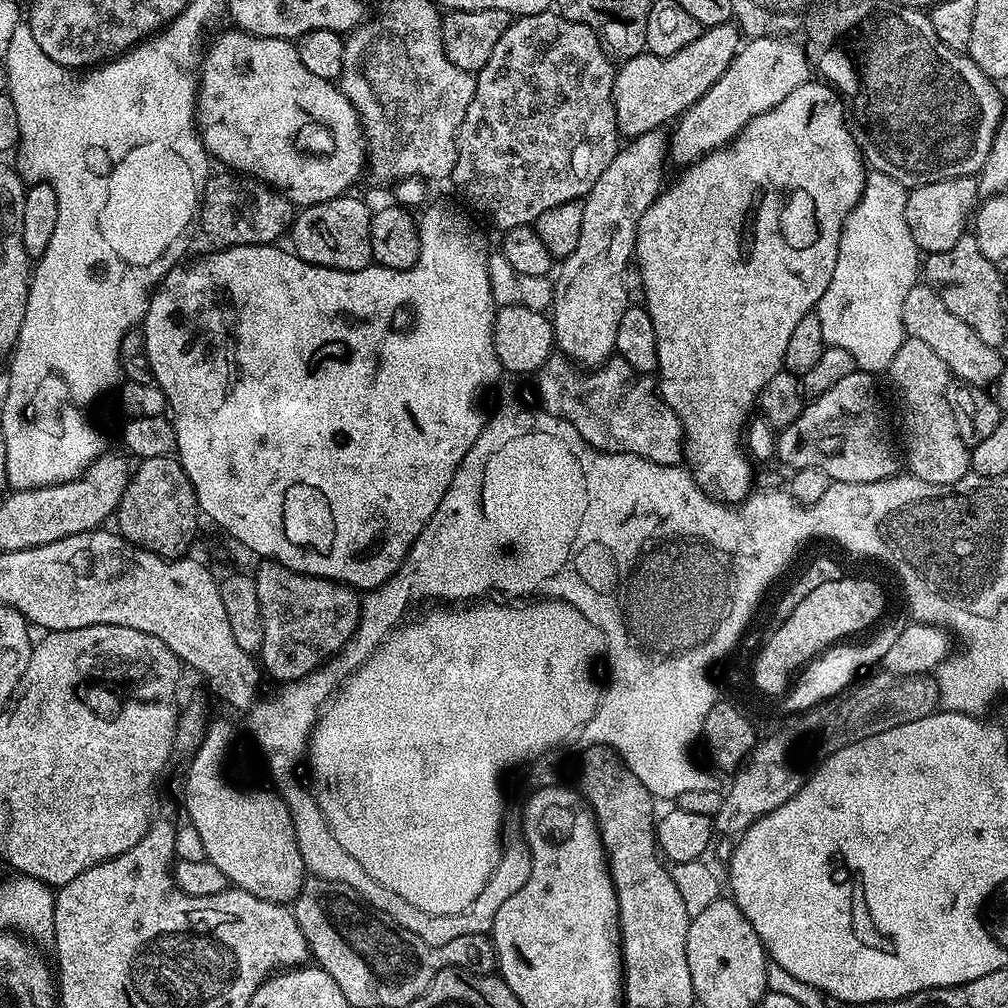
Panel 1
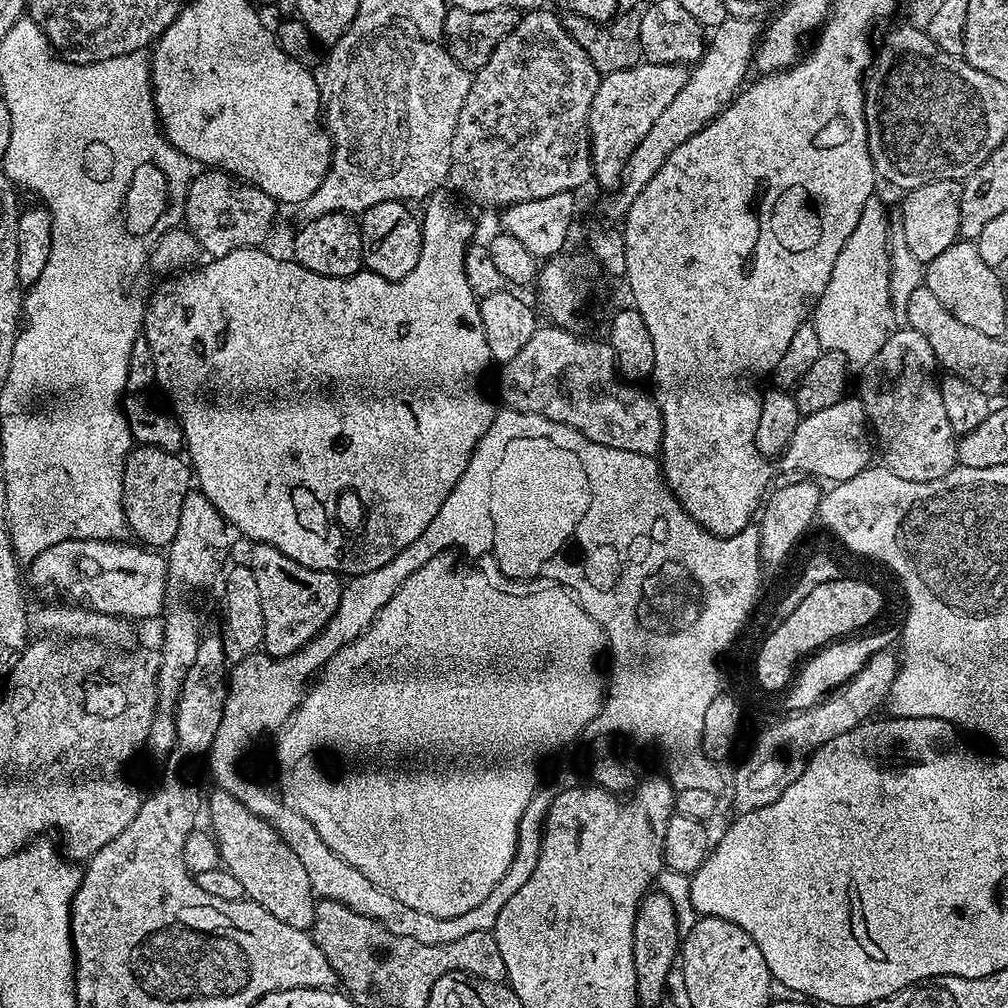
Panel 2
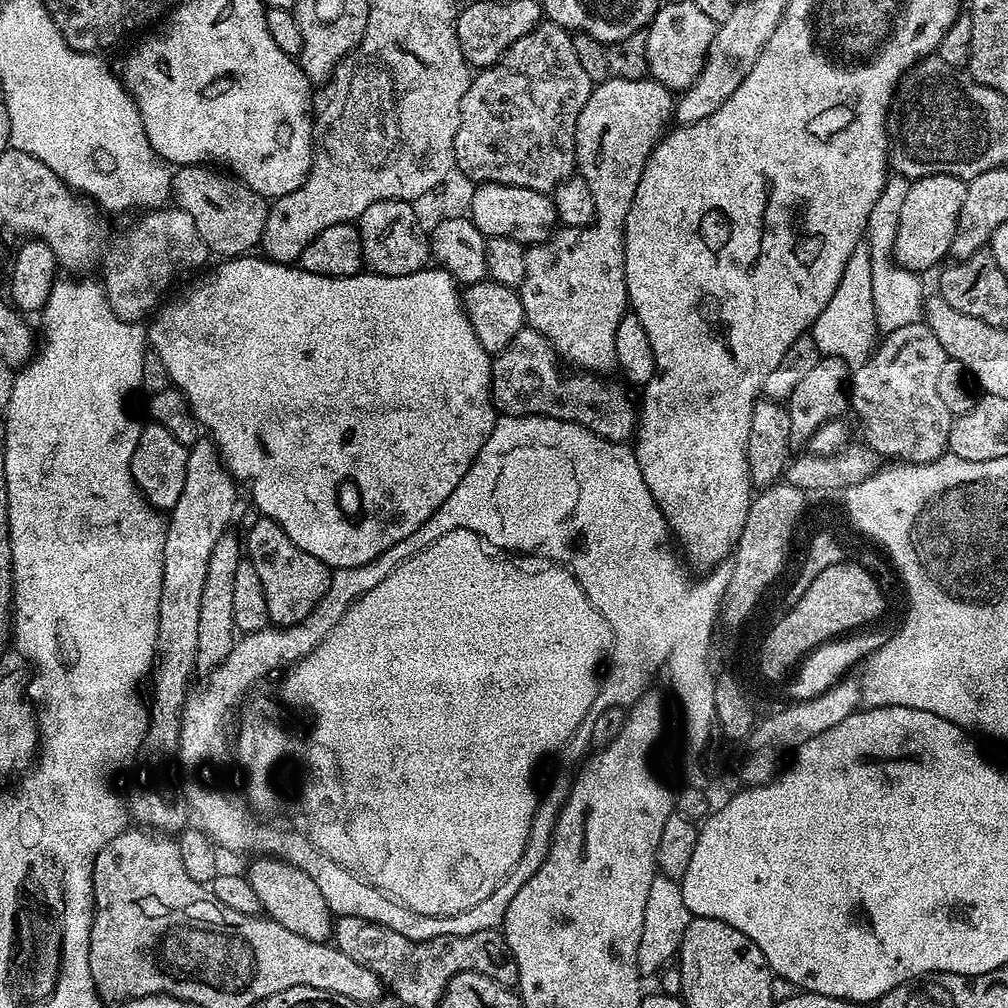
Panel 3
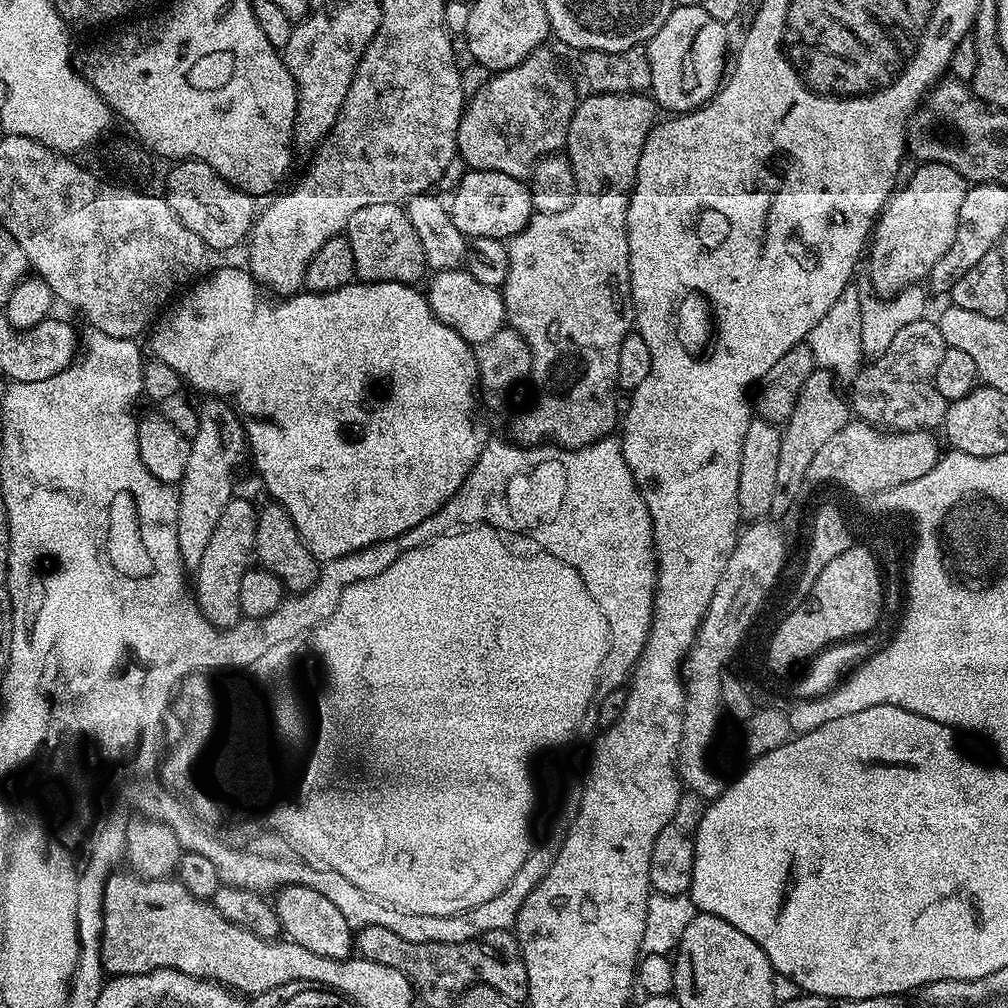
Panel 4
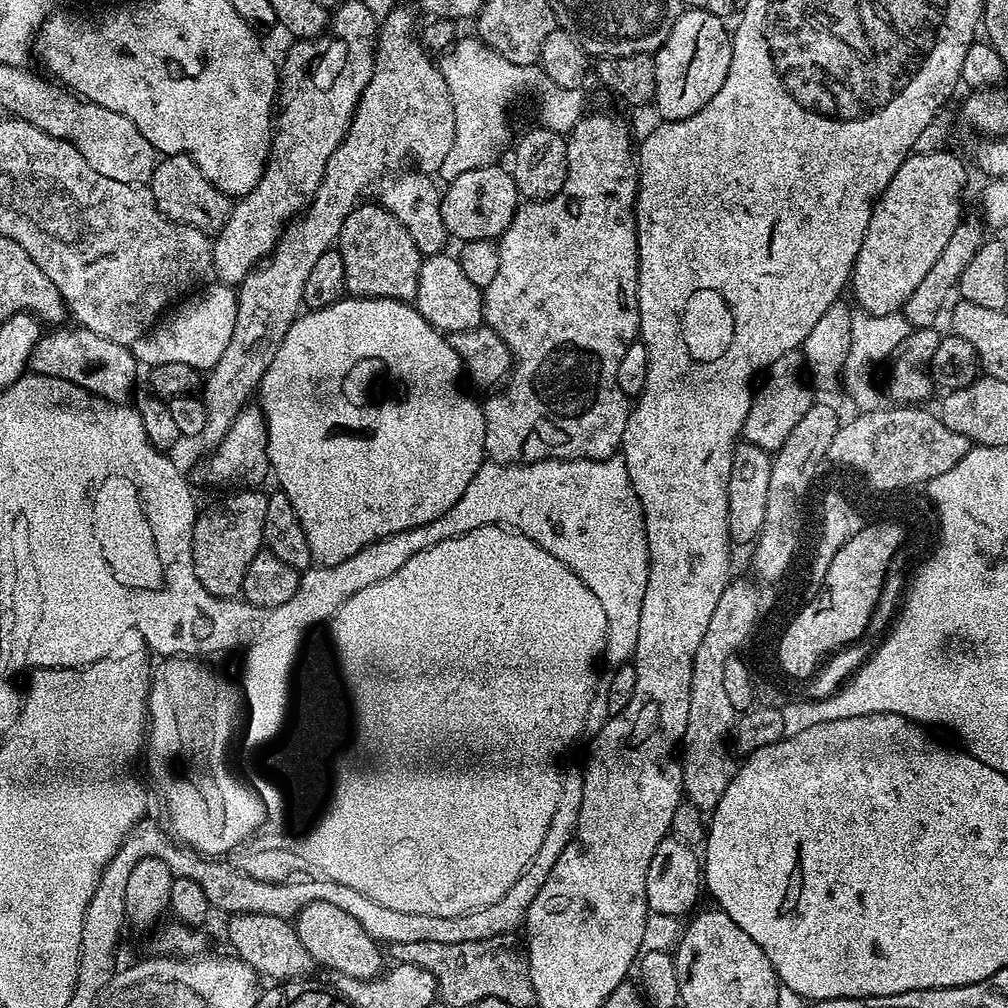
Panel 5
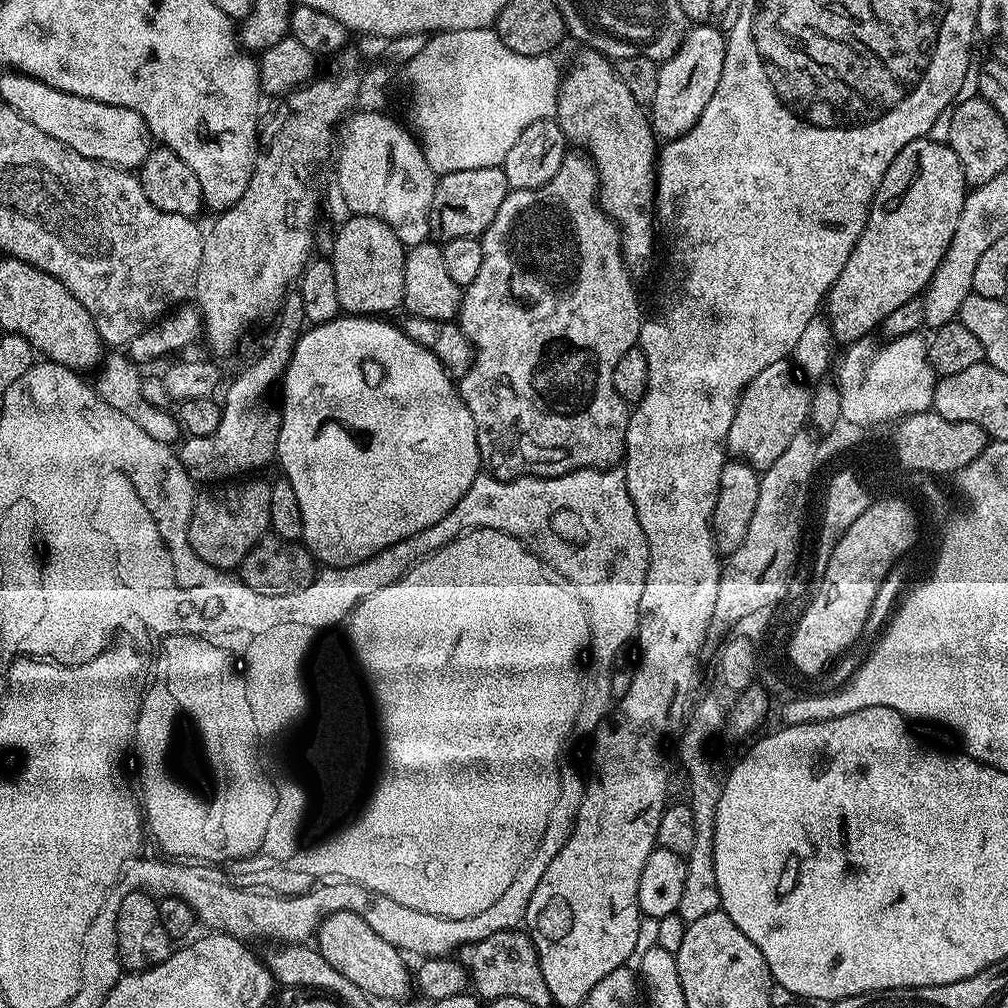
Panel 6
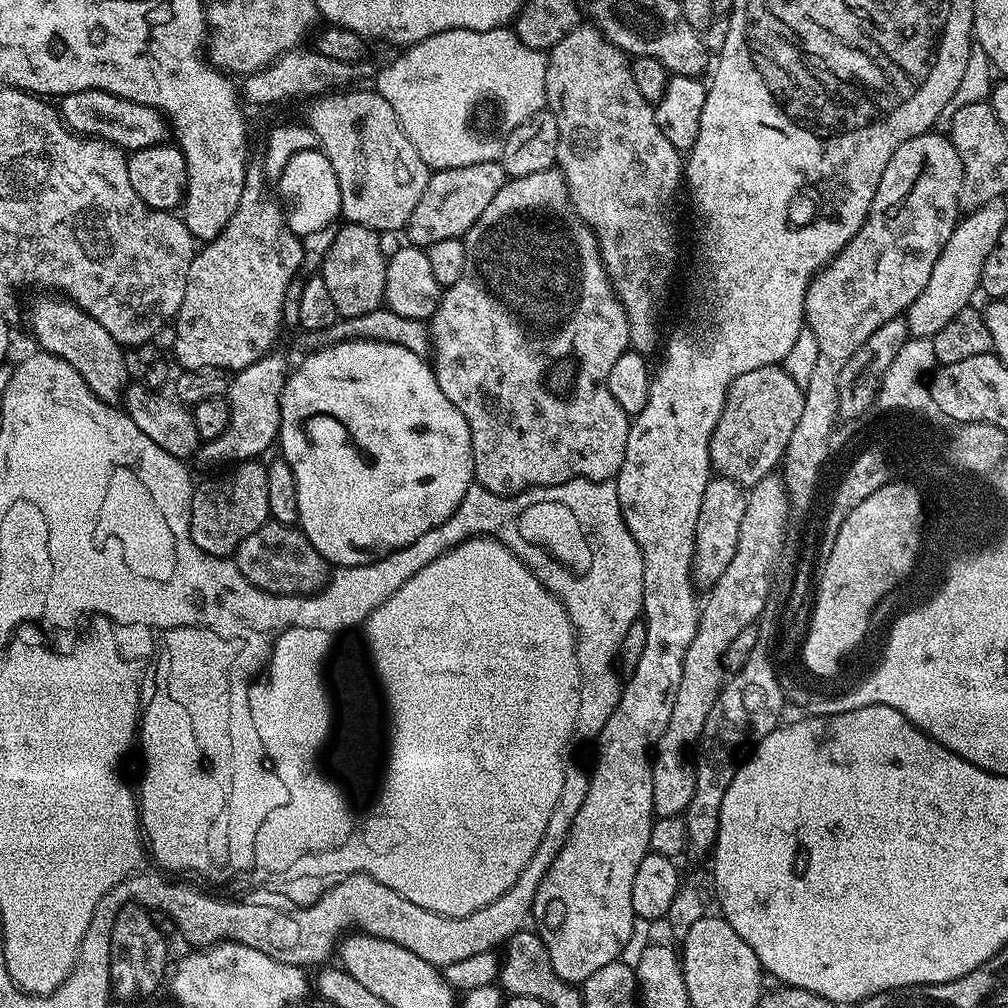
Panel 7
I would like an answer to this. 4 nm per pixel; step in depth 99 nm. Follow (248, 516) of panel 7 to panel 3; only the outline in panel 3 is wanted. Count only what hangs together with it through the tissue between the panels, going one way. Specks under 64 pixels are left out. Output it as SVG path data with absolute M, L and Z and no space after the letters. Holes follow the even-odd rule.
M233 534L218 538L214 554L210 554L210 566L206 570L206 587L202 589L202 607L198 609L198 650L196 668L211 670L223 664L238 643L238 629L234 622L234 570L242 559L242 540Z

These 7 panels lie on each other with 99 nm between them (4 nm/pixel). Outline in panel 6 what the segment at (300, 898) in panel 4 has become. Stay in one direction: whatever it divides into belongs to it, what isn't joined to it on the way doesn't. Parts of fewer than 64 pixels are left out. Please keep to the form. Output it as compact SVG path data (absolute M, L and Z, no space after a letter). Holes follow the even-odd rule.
M353 912L331 913L319 924L314 933L314 947L342 978L354 982L365 997L377 996L380 1000L400 1000L414 988L414 976L404 965L405 957L399 948L390 946L386 938L374 934L363 918Z

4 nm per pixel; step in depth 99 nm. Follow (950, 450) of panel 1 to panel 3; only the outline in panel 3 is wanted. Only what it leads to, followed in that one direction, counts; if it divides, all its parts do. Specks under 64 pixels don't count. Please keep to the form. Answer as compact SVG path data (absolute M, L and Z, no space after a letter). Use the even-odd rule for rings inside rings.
M925 321L903 326L887 333L862 367L855 369L850 378L849 403L864 430L863 443L877 457L889 456L889 461L905 464L930 464L948 452L948 439L953 414L938 395L938 379L948 361L934 332Z

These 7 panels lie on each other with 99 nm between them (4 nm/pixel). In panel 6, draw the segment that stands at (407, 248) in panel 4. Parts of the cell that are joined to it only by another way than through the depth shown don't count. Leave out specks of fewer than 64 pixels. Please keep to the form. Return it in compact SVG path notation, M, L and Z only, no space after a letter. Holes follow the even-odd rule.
M355 214L347 218L349 220L336 232L330 253L341 313L375 317L392 314L388 312L404 303L404 243L378 218Z

